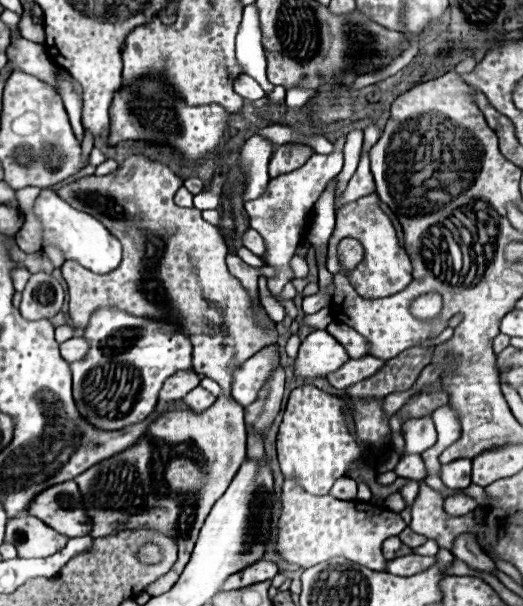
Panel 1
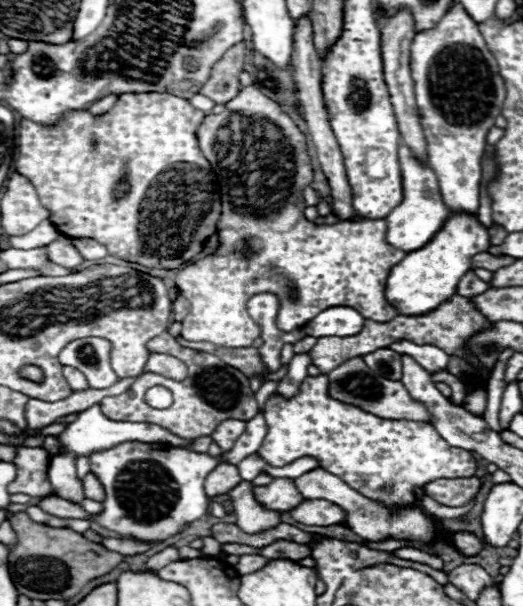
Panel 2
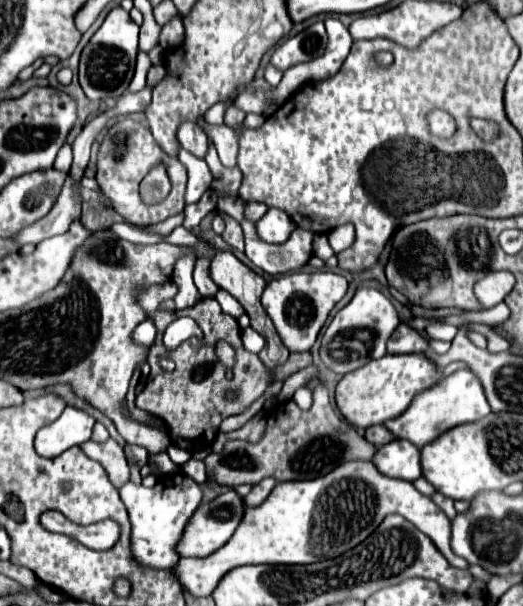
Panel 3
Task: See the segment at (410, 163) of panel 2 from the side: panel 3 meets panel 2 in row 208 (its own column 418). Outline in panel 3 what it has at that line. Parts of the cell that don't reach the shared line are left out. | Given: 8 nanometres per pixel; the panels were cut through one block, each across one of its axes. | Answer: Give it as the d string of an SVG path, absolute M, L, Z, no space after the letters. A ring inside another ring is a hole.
M464 368L464 370L458 370L458 372L442 378L430 390L416 394L410 408L406 408L406 412L402 412L398 418L388 420L384 426L390 428L390 432L394 432L396 438L410 440L414 446L422 448L424 444L438 438L442 432L454 428L458 424L480 420L488 414L490 414L490 404L484 396L480 380L472 374L470 368Z

